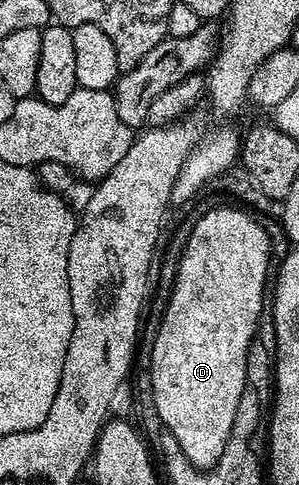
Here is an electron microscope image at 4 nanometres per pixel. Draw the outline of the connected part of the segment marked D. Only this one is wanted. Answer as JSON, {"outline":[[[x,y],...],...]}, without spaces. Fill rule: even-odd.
{"outline":[[[214,207],[206,211],[198,219],[198,224],[190,231],[186,239],[186,248],[182,251],[182,260],[178,263],[178,276],[174,279],[174,292],[168,295],[166,312],[162,314],[162,324],[154,335],[154,344],[150,354],[150,372],[152,373],[152,389],[150,394],[156,401],[156,409],[172,429],[172,437],[184,449],[184,457],[188,457],[191,467],[195,469],[209,469],[220,461],[224,453],[226,443],[232,433],[232,425],[236,421],[236,413],[240,405],[240,397],[246,388],[246,362],[249,360],[249,349],[253,345],[255,336],[258,334],[259,326],[263,322],[262,306],[268,303],[268,283],[266,287],[266,274],[270,271],[270,235],[253,219],[255,216],[249,210],[238,207]]]}

